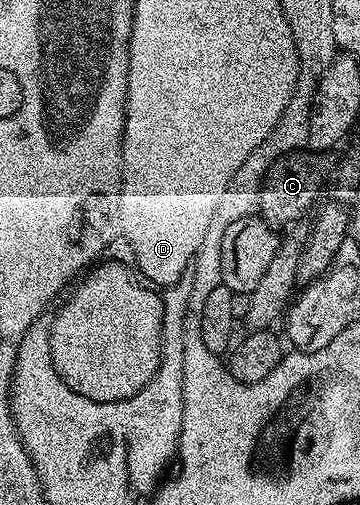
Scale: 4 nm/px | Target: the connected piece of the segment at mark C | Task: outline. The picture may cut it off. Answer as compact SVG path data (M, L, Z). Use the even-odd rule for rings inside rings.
M298 150L275 160L269 168L268 174L265 175L265 183L261 186L259 197L261 219L278 230L284 230L295 221L302 219L306 215L305 211L309 207L312 209L318 203L317 195L320 194L325 179L328 176L330 179L331 173L334 171L335 160L332 160L331 157L329 152Z

